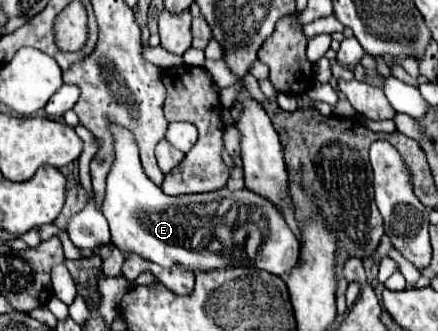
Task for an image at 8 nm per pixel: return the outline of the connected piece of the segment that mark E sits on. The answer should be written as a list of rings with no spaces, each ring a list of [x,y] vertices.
[[[111,126],[111,134],[115,140],[115,158],[111,170],[107,174],[105,198],[101,204],[101,212],[111,228],[111,242],[121,250],[125,258],[137,254],[145,260],[151,260],[163,268],[171,268],[173,264],[181,264],[187,270],[215,270],[215,268],[231,268],[231,266],[247,266],[267,270],[275,276],[287,274],[299,260],[299,242],[295,234],[289,230],[279,210],[259,194],[251,190],[231,192],[229,188],[221,188],[217,192],[205,194],[183,194],[183,196],[167,196],[159,186],[155,186],[141,168],[139,150],[133,134],[123,126]]]

